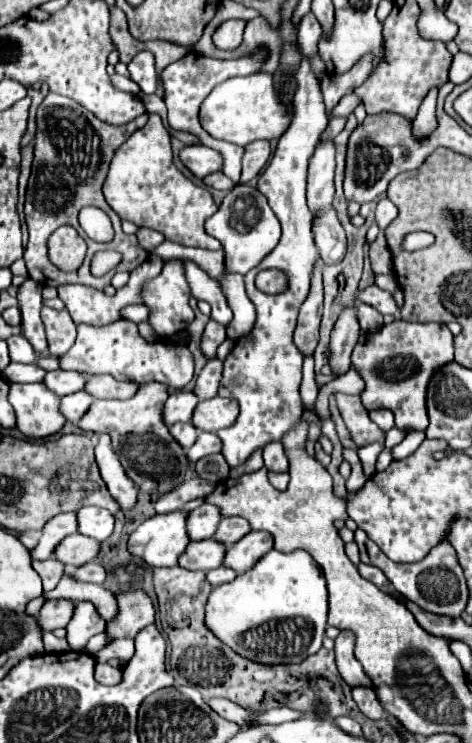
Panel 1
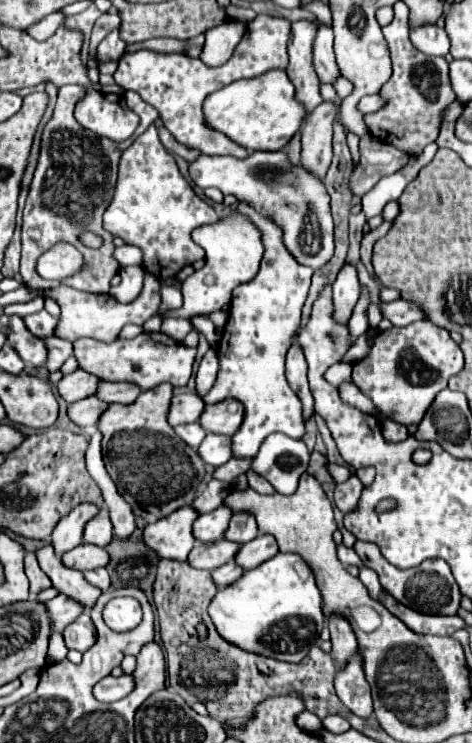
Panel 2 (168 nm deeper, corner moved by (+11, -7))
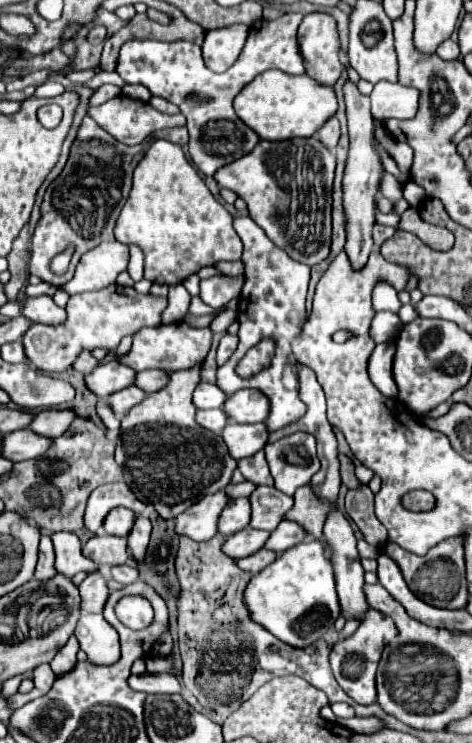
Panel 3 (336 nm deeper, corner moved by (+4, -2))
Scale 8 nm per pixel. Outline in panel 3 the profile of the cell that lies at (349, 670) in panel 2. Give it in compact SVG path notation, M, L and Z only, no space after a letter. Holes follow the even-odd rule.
M368 610L368 614L364 616L364 620L360 622L358 630L346 638L346 640L338 640L336 646L332 648L330 654L330 664L332 664L332 672L334 678L338 680L340 688L358 704L374 704L376 702L376 666L382 654L384 644L396 634L396 626L392 622L392 618L388 618L386 614L380 614L378 610Z

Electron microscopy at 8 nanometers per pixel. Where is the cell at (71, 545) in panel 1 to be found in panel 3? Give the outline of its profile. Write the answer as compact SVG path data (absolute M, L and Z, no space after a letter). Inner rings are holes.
M92 536L82 546L82 554L86 558L92 558L98 566L116 566L128 560L126 540L116 536Z

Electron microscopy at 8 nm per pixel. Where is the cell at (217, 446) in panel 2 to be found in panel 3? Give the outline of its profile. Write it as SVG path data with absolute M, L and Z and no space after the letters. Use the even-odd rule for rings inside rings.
M228 424L222 432L222 440L234 460L256 454L264 448L268 432L264 424Z

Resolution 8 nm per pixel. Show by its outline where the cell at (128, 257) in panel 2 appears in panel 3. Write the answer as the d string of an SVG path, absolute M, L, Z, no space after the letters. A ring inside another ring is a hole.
M102 242L80 258L74 278L62 286L68 296L100 290L116 282L116 276L128 266L128 246L122 242Z

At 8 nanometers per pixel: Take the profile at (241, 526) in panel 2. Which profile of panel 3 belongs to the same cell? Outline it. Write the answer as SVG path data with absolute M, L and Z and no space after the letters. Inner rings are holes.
M256 486L256 490L250 494L250 506L252 506L250 526L270 532L292 508L292 496L280 494L280 490L272 486Z

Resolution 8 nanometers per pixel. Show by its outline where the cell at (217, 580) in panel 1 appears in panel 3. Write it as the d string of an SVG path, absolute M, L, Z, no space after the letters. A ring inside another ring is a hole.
M258 550L258 552L254 552L254 554L246 556L246 558L236 560L236 566L242 568L242 570L246 570L246 572L256 574L256 572L260 572L262 568L266 568L274 558L276 558L274 552L270 552L270 550Z

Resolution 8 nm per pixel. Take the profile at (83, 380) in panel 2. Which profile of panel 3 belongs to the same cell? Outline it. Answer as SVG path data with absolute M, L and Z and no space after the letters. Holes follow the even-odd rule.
M104 362L86 374L86 388L98 398L106 398L116 390L122 390L132 384L136 372L120 362Z

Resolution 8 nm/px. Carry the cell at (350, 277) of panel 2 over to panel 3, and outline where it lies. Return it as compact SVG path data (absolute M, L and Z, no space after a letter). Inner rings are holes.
M348 78L342 86L344 102L346 102L346 116L348 116L348 132L350 132L350 154L346 162L344 174L344 210L346 210L346 256L354 270L362 270L368 262L372 252L372 226L374 226L374 194L378 192L378 180L382 174L380 158L374 152L372 144L372 114L370 114L370 98L360 94L356 84Z

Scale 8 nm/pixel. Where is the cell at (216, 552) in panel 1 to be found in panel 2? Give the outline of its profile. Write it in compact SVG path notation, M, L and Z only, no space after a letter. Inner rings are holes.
M219 539L213 543L199 543L193 547L193 551L189 553L189 563L197 569L207 569L213 571L225 563L229 563L235 553L239 551L239 543L227 541L227 539Z

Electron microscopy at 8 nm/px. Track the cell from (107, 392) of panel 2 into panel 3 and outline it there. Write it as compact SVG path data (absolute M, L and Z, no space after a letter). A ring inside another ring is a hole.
M142 370L142 372L136 372L134 376L134 386L144 390L146 394L164 388L166 382L168 382L168 376L162 370Z

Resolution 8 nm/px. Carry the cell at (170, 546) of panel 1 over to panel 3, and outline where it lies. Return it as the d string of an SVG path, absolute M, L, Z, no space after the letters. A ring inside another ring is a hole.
M216 492L194 502L190 508L186 508L182 514L176 516L174 524L176 536L188 536L194 542L210 540L218 532L216 520L226 504L228 496L224 492Z

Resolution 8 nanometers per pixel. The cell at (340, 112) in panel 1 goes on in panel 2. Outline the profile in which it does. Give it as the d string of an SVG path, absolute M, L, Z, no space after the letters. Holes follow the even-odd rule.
M377 93L377 95L367 95L367 97L363 97L361 99L361 103L359 103L359 109L363 111L363 113L375 113L375 111L379 111L381 107L385 107L385 99Z

